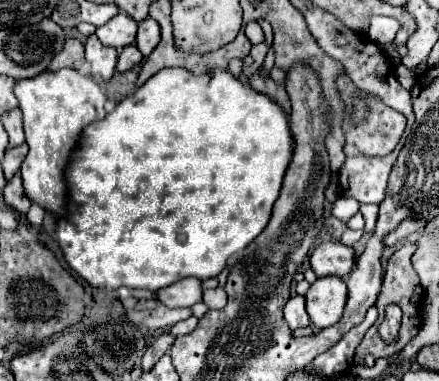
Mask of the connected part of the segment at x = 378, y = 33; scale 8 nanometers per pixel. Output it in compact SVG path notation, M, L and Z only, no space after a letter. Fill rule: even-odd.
M370 17L370 41L380 43L392 43L396 33L400 29L400 23L392 17Z

